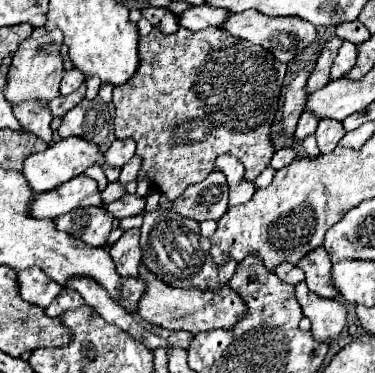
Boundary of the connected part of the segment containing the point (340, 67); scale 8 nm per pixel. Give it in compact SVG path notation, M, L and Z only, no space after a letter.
M348 40L342 42L342 46L338 50L338 56L332 64L332 74L330 74L332 80L338 80L340 76L344 76L344 72L348 72L352 68L352 64L356 64L356 52L358 52L356 44L352 44Z

